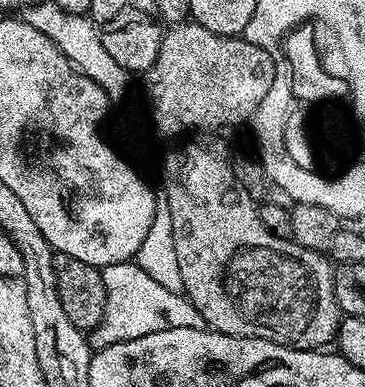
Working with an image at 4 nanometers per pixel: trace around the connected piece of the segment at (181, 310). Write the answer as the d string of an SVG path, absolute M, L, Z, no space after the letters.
M128 262L122 265L123 276L104 275L107 305L103 322L97 329L97 335L104 345L115 344L118 340L141 338L157 330L193 330L197 326L196 310L183 292L165 290L158 282L153 282L139 265Z

